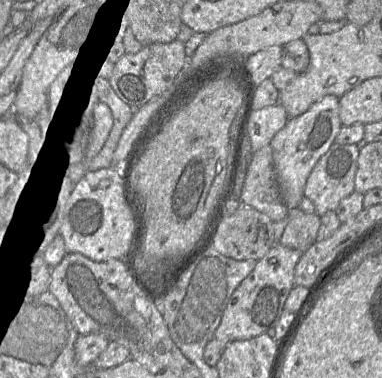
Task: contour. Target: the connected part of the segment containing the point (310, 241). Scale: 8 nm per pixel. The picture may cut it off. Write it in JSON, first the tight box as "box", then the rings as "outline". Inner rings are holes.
{"box":[279,208,321,252],"outline":[[[295,208],[289,210],[287,217],[288,224],[279,244],[305,252],[316,242],[321,216],[316,213],[306,214],[300,209]]]}

